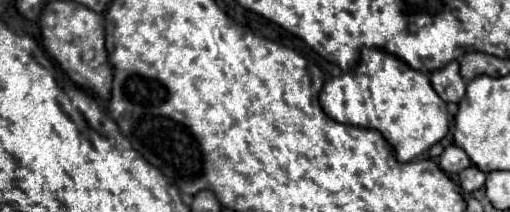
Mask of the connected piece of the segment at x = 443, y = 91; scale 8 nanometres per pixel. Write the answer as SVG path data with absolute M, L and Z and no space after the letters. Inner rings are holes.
M452 61L452 63L448 63L446 67L442 67L440 71L434 71L434 73L430 75L432 87L436 87L436 93L438 93L444 101L454 101L454 103L458 103L458 101L464 97L466 83L464 83L464 79L460 77L458 69L460 69L458 61Z

